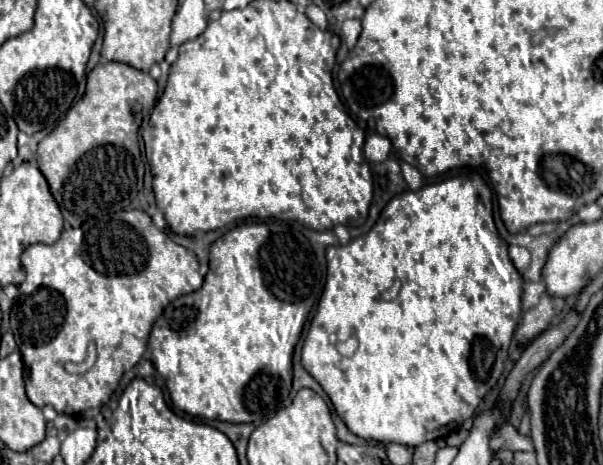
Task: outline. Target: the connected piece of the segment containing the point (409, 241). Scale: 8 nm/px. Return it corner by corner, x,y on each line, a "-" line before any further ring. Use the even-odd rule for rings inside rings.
456,176
448,178
436,184
422,186
416,192
404,192
396,198
392,198
386,208
382,210
378,222
374,228
360,238
354,238
346,246
330,246
326,250
328,260
328,278
326,278
326,294
322,294
318,302
318,310
310,322
308,336
302,346
302,366
304,370
318,380
318,384
324,388
324,392
330,396
338,416
344,420
348,430
364,440
376,440
376,442
398,442
404,446
418,446
426,440
442,440
446,438
454,428
460,426
460,422
468,420
486,392
496,386
498,378
502,376
504,360
508,358
508,348
514,336
514,330
518,326
522,308
520,308
520,296
522,296
522,276
514,268
510,256
508,256
508,244
500,238
492,212
492,190
480,176
-
394,280
400,282
400,292
394,300
388,300
386,292
394,284

